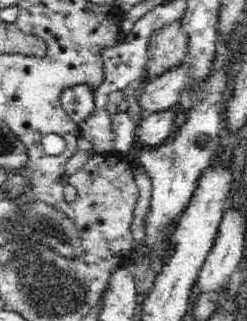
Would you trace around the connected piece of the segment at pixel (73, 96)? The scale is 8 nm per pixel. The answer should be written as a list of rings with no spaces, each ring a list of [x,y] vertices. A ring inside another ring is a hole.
[[[78,84],[63,89],[61,104],[74,123],[82,123],[96,109],[94,88],[91,84]]]

